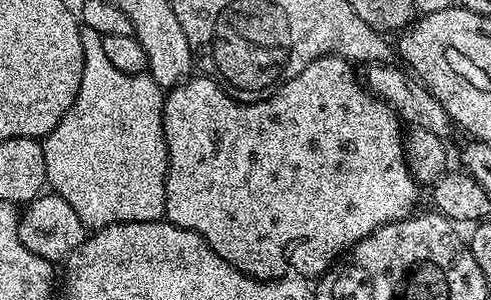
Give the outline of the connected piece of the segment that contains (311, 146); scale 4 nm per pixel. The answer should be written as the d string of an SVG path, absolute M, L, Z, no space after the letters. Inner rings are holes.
M324 55L311 61L311 65L303 69L303 73L284 83L271 98L260 99L258 103L235 101L214 79L208 77L190 77L184 83L168 88L163 105L163 133L169 154L169 168L165 178L164 218L177 227L202 235L207 245L211 245L211 249L219 253L219 257L223 257L223 261L253 279L284 279L292 273L294 276L313 281L324 275L349 248L363 241L375 229L414 214L419 207L419 185L411 177L405 164L403 124L383 100L363 86L359 75L353 71L356 71L354 64L348 59L338 55Z

